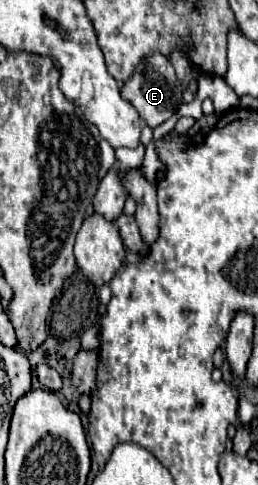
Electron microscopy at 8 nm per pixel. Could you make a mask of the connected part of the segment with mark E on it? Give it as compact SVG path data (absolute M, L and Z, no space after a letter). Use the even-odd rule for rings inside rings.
M151 55L141 65L141 71L137 71L137 75L133 75L133 79L129 79L121 87L121 95L137 109L139 117L149 127L157 127L163 121L167 121L177 111L177 107L183 103L183 85L179 83L179 79L175 75L175 69L173 69L173 65L169 63L167 57L163 57L163 55Z

